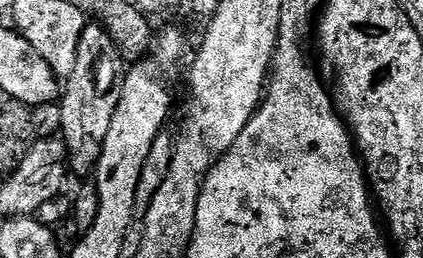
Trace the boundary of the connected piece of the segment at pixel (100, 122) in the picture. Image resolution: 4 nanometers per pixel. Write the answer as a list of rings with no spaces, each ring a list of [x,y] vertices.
[[[98,21],[84,26],[77,49],[77,65],[65,81],[61,91],[61,138],[67,146],[67,165],[72,176],[90,176],[99,164],[105,137],[109,137],[109,125],[113,125],[113,113],[121,101],[121,89],[129,70],[119,47],[109,37],[107,28]]]

